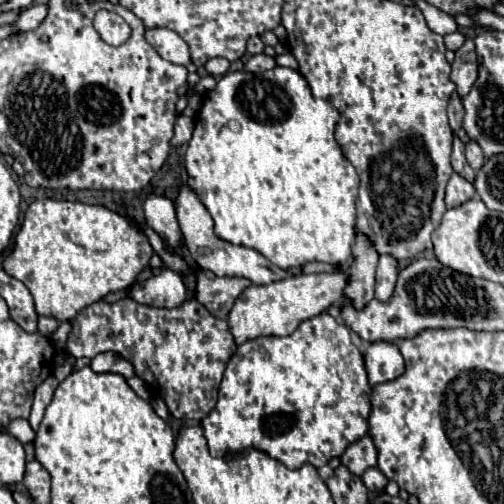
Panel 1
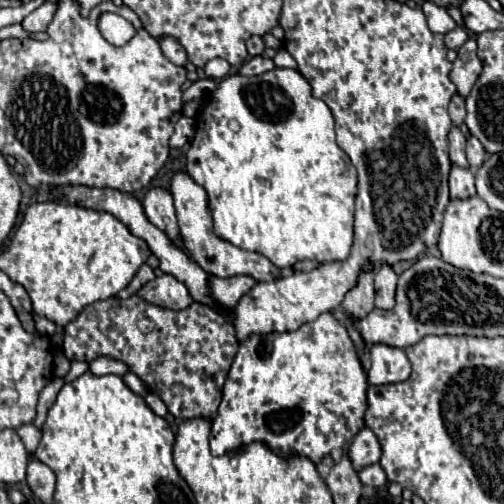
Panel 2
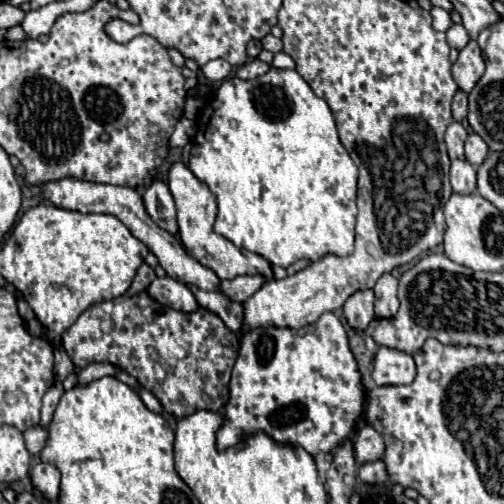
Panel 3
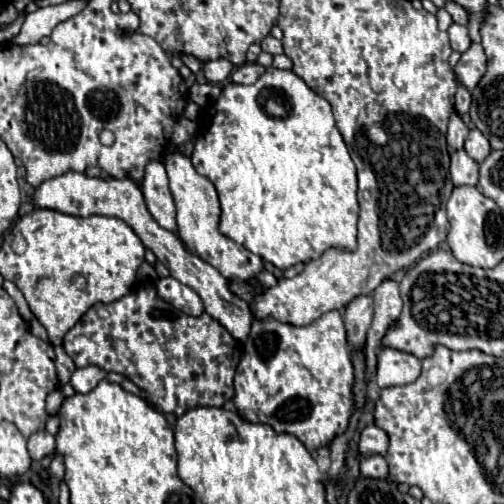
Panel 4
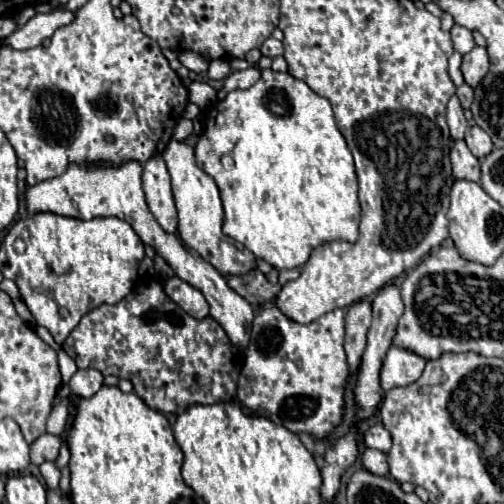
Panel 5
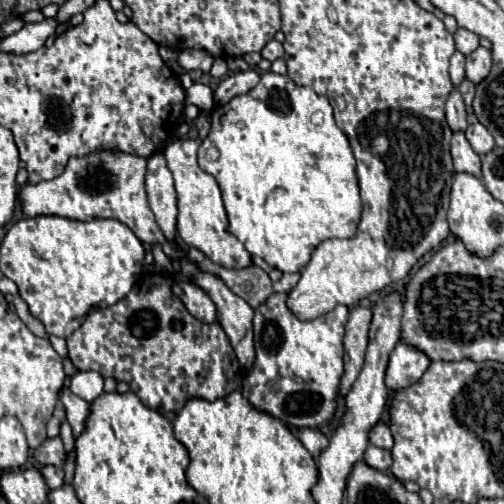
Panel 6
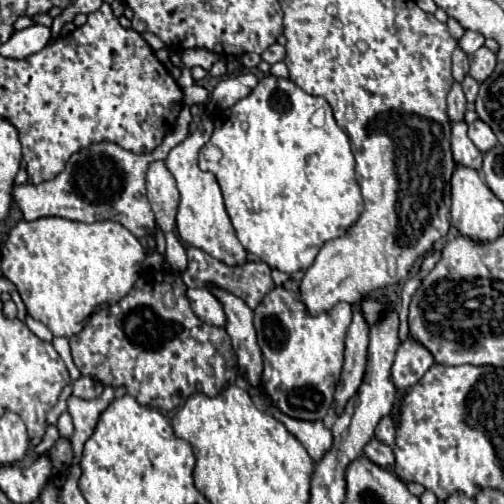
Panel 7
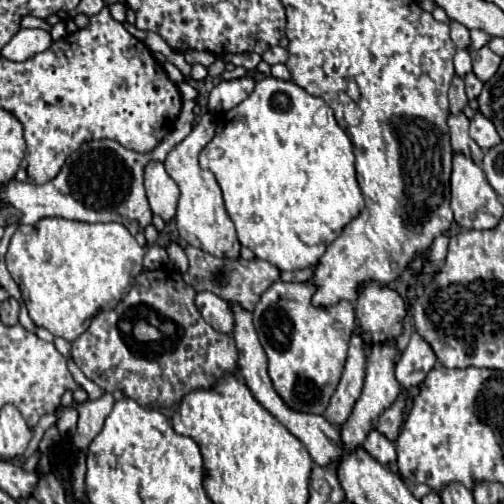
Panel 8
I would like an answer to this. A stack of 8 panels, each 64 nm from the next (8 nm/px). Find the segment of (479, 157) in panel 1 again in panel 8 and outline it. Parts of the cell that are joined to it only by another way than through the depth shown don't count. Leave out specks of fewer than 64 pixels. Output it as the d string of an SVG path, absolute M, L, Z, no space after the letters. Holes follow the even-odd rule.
M476 112L476 116L472 118L470 132L472 132L474 142L482 150L488 150L488 148L492 148L492 146L496 146L496 144L502 142L500 136L498 136L498 132L496 132L496 128L494 128L494 124L488 118L484 118L480 112Z

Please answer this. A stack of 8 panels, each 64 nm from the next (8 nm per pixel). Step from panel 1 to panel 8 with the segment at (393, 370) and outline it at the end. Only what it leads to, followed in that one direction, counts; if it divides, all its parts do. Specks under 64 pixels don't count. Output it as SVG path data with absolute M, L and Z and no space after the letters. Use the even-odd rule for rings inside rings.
M414 330L408 346L402 350L400 360L396 362L396 380L400 382L402 388L418 386L426 378L426 374L434 368L434 364L436 354Z

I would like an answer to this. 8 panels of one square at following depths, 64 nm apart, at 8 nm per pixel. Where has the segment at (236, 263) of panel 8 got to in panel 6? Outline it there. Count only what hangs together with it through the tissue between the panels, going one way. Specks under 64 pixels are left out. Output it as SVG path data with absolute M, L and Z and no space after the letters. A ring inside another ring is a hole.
M190 248L188 250L188 258L192 262L196 262L196 266L204 272L212 272L218 278L224 280L224 284L238 294L240 298L244 298L252 308L258 308L260 304L264 304L264 300L268 300L274 294L272 288L272 280L270 276L258 268L258 266L248 266L244 270L226 270L214 262L210 262L200 250Z

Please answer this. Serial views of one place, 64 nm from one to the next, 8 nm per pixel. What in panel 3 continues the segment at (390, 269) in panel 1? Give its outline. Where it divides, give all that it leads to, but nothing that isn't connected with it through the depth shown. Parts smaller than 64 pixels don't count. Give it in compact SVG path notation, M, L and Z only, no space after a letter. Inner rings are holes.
M392 274L380 276L380 280L374 284L374 294L376 294L376 316L378 318L390 318L396 314L400 302L398 302L398 280Z

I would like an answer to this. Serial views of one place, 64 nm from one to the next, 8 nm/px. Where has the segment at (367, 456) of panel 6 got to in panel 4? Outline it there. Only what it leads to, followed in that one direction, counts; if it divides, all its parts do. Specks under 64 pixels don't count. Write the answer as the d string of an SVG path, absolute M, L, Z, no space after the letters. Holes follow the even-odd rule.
M368 456L360 460L360 474L372 476L374 480L386 480L388 478L388 464L384 456Z

